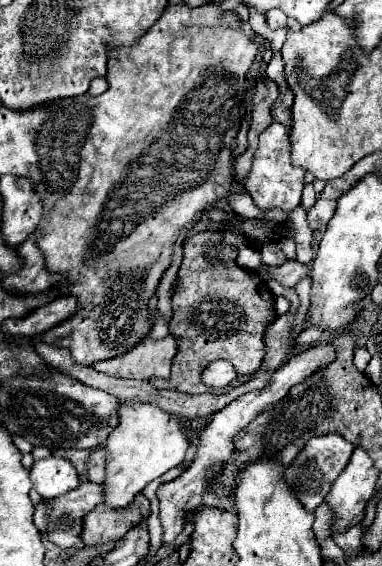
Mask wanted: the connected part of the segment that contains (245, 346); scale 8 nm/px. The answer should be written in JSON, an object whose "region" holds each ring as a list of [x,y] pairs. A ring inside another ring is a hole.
{"region":[[[197,232],[191,234],[183,248],[183,264],[177,274],[177,282],[173,286],[171,302],[173,302],[173,318],[169,322],[169,332],[177,338],[177,354],[173,358],[173,368],[169,378],[151,378],[149,384],[155,388],[179,390],[185,394],[227,394],[239,384],[243,384],[245,376],[259,370],[265,356],[263,334],[267,326],[277,318],[275,312],[275,296],[267,288],[267,282],[251,270],[243,270],[235,264],[237,250],[233,246],[225,246],[219,256],[227,262],[227,266],[211,268],[207,264],[203,252],[209,246],[221,240],[219,232]],[[213,360],[229,360],[237,370],[239,378],[233,380],[225,388],[209,388],[203,384],[201,376],[209,362]]]}

